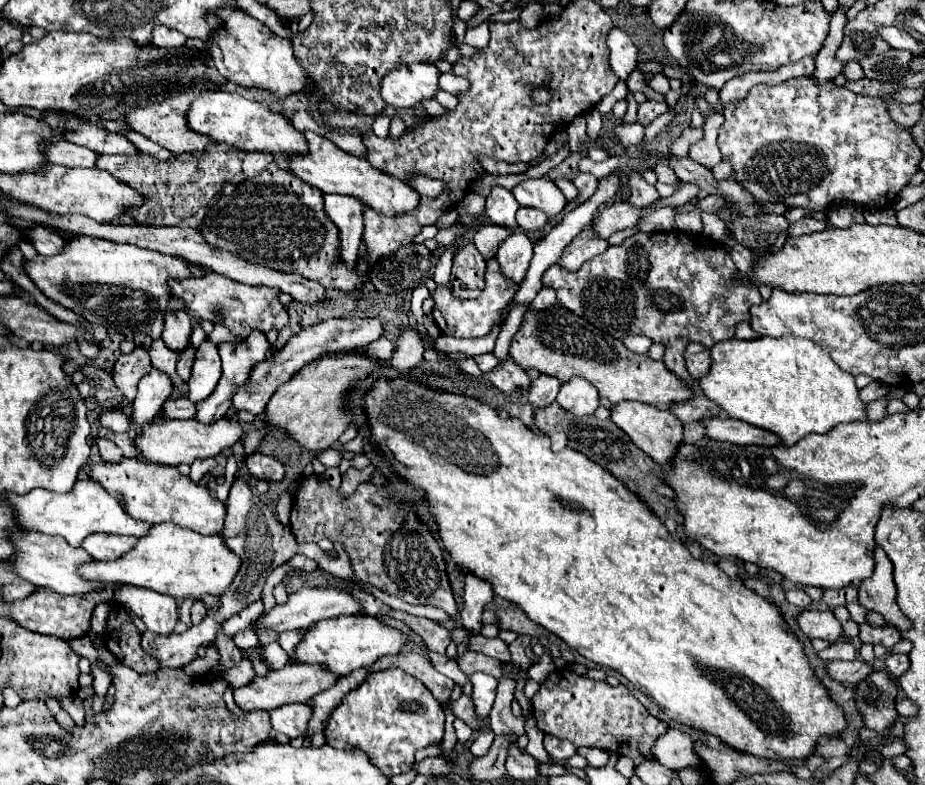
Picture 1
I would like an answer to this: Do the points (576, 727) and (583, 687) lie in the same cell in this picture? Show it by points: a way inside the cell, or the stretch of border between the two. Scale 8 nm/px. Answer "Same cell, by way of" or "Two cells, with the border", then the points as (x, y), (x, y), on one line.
Same cell, by way of (583, 711)

